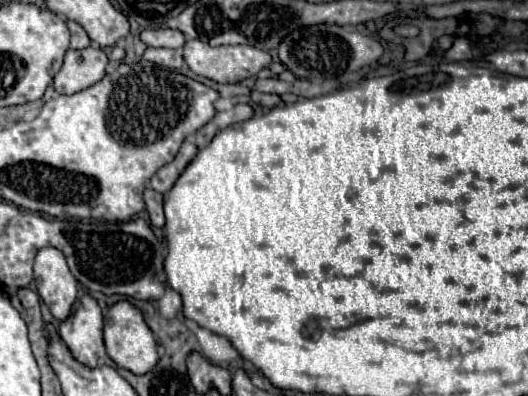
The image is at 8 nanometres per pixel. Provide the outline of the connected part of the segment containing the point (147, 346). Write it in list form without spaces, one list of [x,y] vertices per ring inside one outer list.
[[[120,302],[120,304],[114,304],[108,312],[110,312],[110,316],[106,314],[106,318],[104,318],[104,344],[106,344],[108,356],[118,366],[134,372],[136,376],[150,372],[158,362],[158,350],[156,350],[158,346],[156,346],[156,340],[154,340],[150,328],[144,322],[140,310],[134,308],[132,304]]]

